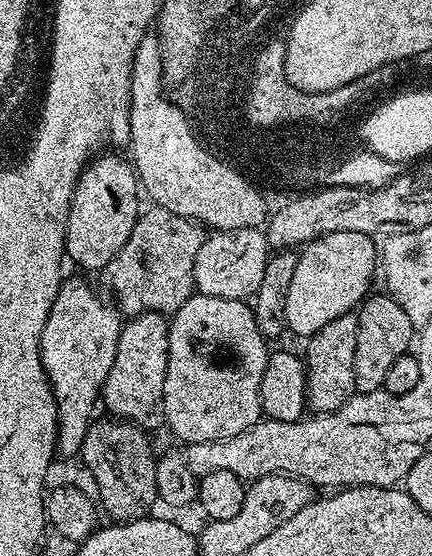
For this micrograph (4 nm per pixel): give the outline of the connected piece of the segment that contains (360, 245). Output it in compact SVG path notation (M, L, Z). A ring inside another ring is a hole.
M329 231L305 244L296 261L296 273L292 273L284 305L289 334L309 337L324 329L328 321L351 314L367 298L373 275L376 275L376 243L369 235Z

